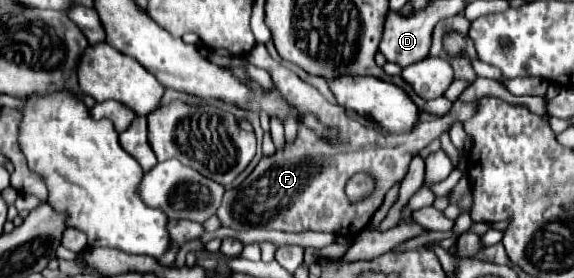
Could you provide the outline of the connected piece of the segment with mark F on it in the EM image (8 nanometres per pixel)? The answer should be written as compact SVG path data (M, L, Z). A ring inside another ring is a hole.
M257 44L253 52L247 56L247 60L253 66L265 68L273 76L277 88L281 90L285 100L289 100L289 104L301 108L301 112L313 112L313 116L317 116L321 124L337 128L337 132L341 132L341 140L321 140L321 136L309 132L305 124L299 124L295 142L291 144L285 142L285 146L277 150L273 156L261 158L255 170L245 178L249 182L225 192L217 216L221 220L221 226L233 230L263 228L265 224L265 230L281 230L281 232L313 230L313 232L331 232L339 236L359 234L371 222L387 190L395 182L403 180L411 158L419 154L419 150L427 148L433 140L437 140L443 132L449 132L455 120L465 122L477 112L477 102L461 104L457 100L447 116L435 118L431 122L419 122L417 128L413 128L413 132L381 134L381 130L377 130L375 126L365 126L349 118L345 114L345 108L327 102L311 84L303 82L297 74L277 64L265 50L265 44ZM355 172L369 172L377 180L373 196L361 200L359 204L351 204L345 196L345 184Z

